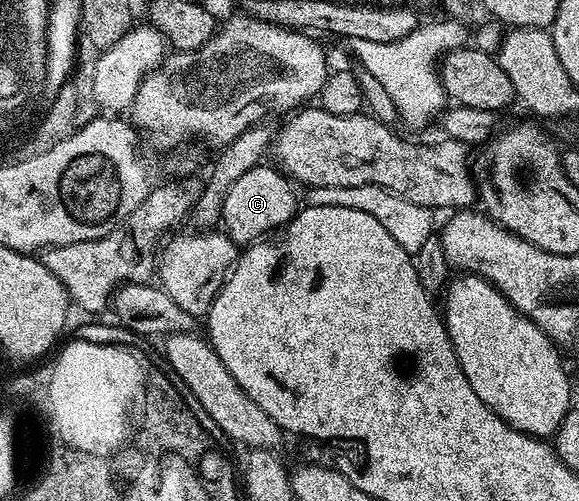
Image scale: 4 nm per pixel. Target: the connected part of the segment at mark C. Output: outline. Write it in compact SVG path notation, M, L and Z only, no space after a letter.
M261 165L250 169L250 173L238 177L238 181L230 185L230 193L226 193L222 230L237 245L251 245L265 238L289 223L298 210L296 195L292 192L293 184L287 175L272 167Z

